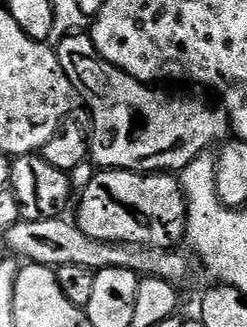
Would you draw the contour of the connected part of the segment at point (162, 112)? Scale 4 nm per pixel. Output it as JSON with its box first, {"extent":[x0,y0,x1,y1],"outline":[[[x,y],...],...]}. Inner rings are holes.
{"extent":[58,33,229,174],"outline":[[[90,33],[71,34],[62,39],[58,47],[59,63],[69,76],[72,91],[83,97],[82,105],[91,112],[93,133],[91,135],[90,161],[99,168],[112,170],[133,170],[144,174],[156,172],[179,172],[193,159],[204,152],[210,151],[211,145],[218,138],[229,134],[229,123],[226,113],[214,110],[195,98],[182,98],[179,94],[166,94],[166,89],[156,88],[154,85],[133,80],[121,68],[109,64],[99,57]]]}

